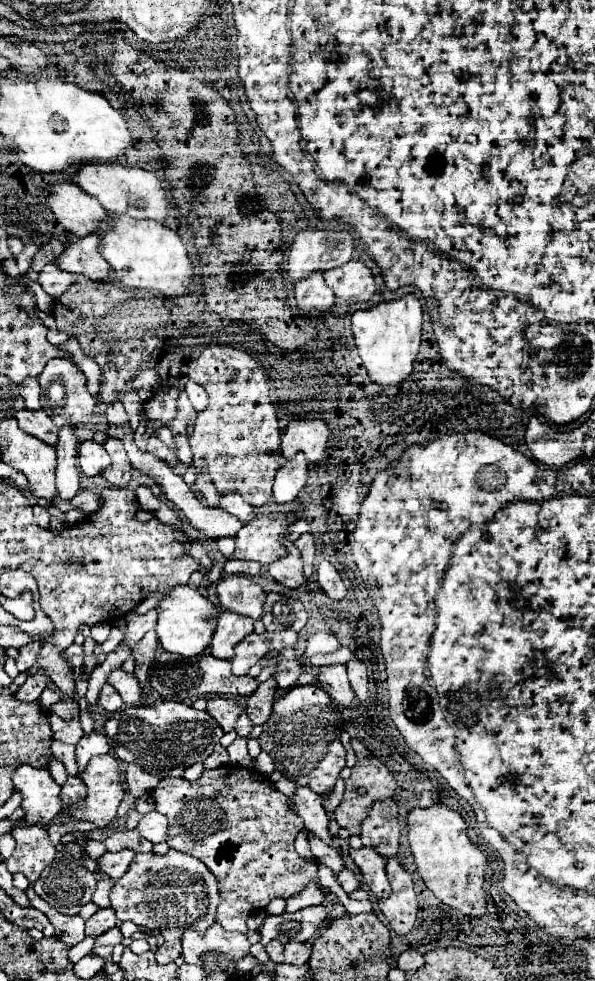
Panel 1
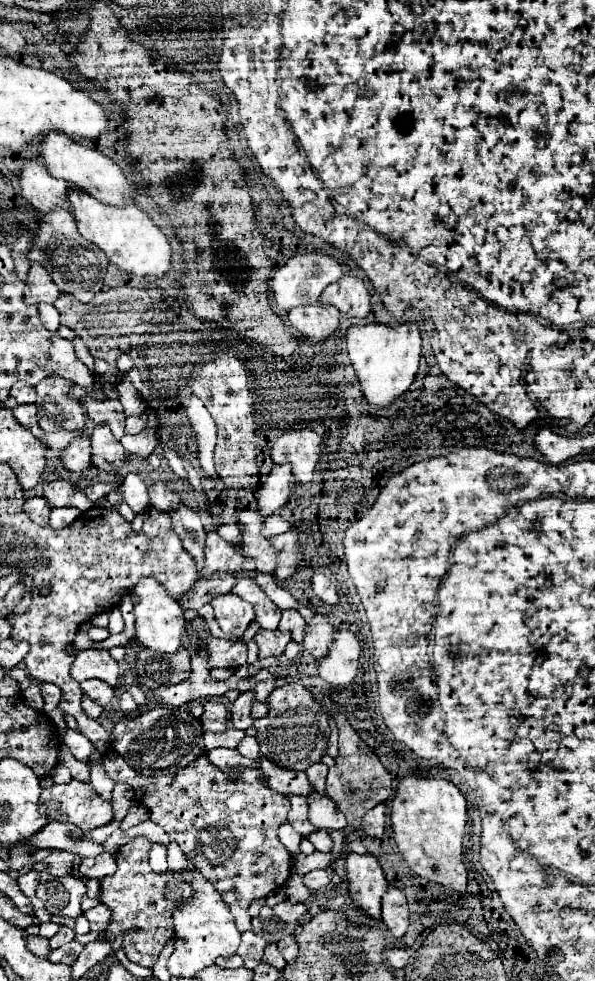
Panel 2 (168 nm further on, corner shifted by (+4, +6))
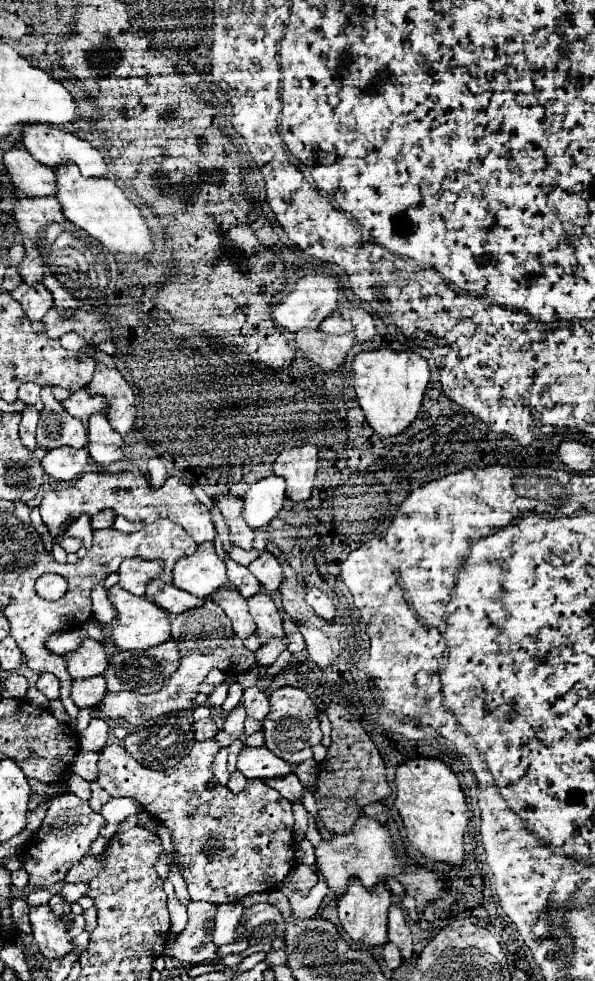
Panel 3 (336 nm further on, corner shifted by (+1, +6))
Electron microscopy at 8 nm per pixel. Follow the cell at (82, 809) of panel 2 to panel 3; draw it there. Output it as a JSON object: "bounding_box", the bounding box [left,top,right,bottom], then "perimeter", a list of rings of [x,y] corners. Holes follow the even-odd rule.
{"bounding_box":[19,794,103,890],"perimeter":[[[63,794],[61,798],[53,798],[41,828],[33,834],[33,840],[29,840],[29,848],[23,848],[23,852],[19,852],[23,870],[29,874],[29,888],[39,890],[61,882],[69,866],[75,866],[87,854],[103,824],[103,816],[95,814],[87,800],[81,800],[75,794]]]}

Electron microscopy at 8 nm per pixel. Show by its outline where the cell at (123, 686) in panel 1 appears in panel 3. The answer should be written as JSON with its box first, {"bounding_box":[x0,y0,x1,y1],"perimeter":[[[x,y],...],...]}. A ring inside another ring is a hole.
{"bounding_box":[65,638,107,678],"perimeter":[[[85,638],[77,650],[65,654],[65,662],[71,678],[89,678],[105,672],[107,656],[97,640]]]}

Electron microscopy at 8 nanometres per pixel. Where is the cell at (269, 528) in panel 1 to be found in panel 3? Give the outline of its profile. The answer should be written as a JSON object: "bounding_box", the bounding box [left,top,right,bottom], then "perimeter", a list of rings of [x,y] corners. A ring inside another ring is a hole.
{"bounding_box":[173,542,225,598],"perimeter":[[[213,542],[199,544],[193,556],[185,556],[173,566],[173,586],[197,598],[211,596],[225,582],[225,562],[217,558]]]}

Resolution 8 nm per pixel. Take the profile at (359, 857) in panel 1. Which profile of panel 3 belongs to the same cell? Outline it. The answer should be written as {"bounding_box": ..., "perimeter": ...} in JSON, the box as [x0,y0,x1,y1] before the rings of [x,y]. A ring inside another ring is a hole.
{"bounding_box":[337,878,391,946],"perimeter":[[[355,878],[355,880],[351,880],[347,892],[339,898],[337,906],[339,906],[341,926],[355,944],[383,946],[387,942],[387,910],[391,906],[391,894],[385,890],[385,884],[379,884],[373,892],[369,892]]]}

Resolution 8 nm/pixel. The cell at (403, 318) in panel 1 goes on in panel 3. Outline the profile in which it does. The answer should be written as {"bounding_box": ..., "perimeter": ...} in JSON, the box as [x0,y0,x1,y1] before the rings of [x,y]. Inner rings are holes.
{"bounding_box":[353,348,429,438],"perimeter":[[[389,348],[361,352],[353,358],[353,384],[357,402],[375,434],[379,438],[397,436],[407,430],[419,414],[429,384],[429,364],[413,352],[393,352]]]}

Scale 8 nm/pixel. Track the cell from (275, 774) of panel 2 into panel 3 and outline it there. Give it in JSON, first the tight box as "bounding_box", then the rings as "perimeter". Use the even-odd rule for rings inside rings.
{"bounding_box":[237,746,289,780],"perimeter":[[[243,746],[237,768],[241,774],[245,774],[249,780],[253,778],[263,778],[263,776],[287,776],[289,764],[275,754],[271,754],[265,746],[263,748],[249,748]]]}

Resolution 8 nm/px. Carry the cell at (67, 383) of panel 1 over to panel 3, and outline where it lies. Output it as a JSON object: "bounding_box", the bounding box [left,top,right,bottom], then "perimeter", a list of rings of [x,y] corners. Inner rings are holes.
{"bounding_box":[37,386,87,450],"perimeter":[[[51,386],[41,388],[43,410],[37,424],[37,446],[53,450],[59,446],[83,448],[87,444],[87,432],[81,420],[69,416],[65,408],[53,398]]]}

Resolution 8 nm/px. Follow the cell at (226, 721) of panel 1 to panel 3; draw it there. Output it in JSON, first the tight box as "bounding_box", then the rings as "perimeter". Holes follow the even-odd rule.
{"bounding_box":[193,717,217,742],"perimeter":[[[212,717],[195,721],[193,724],[193,732],[195,732],[195,740],[203,742],[203,740],[211,740],[217,734],[217,726]]]}

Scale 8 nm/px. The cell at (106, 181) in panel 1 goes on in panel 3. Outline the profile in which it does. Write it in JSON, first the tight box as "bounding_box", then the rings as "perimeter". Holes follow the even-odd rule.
{"bounding_box":[21,124,107,176],"perimeter":[[[31,124],[31,126],[25,126],[21,130],[21,140],[23,140],[23,146],[27,148],[27,152],[41,164],[49,166],[49,168],[57,168],[59,162],[73,162],[79,166],[81,174],[85,176],[105,176],[107,172],[107,164],[101,156],[101,152],[97,148],[93,148],[89,142],[69,134],[69,132],[63,132],[59,128],[51,128],[51,126],[43,126],[43,124]]]}

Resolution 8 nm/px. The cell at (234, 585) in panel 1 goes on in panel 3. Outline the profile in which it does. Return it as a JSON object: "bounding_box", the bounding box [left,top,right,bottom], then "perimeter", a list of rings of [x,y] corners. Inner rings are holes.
{"bounding_box":[249,594,283,644],"perimeter":[[[257,594],[249,598],[249,612],[257,626],[257,636],[261,644],[267,644],[271,638],[283,638],[283,620],[275,602],[267,594]]]}

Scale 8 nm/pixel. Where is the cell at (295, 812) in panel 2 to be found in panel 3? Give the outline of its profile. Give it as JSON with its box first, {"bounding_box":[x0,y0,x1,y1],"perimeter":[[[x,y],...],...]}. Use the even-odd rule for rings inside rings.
{"bounding_box":[261,774,303,800],"perimeter":[[[287,774],[283,778],[261,778],[267,786],[275,788],[277,792],[281,792],[283,798],[287,800],[301,800],[301,794],[303,794],[303,786],[301,782],[297,780],[295,774]]]}

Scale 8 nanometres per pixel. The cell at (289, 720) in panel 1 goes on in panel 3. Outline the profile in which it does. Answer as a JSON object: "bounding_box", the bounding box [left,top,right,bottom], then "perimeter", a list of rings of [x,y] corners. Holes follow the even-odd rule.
{"bounding_box":[263,686,321,764],"perimeter":[[[281,686],[271,692],[269,696],[271,712],[265,718],[263,730],[265,730],[265,746],[277,754],[281,760],[289,764],[299,764],[313,756],[311,748],[321,742],[321,728],[317,720],[317,708],[313,700],[307,696],[305,690],[293,688],[293,686]]]}

